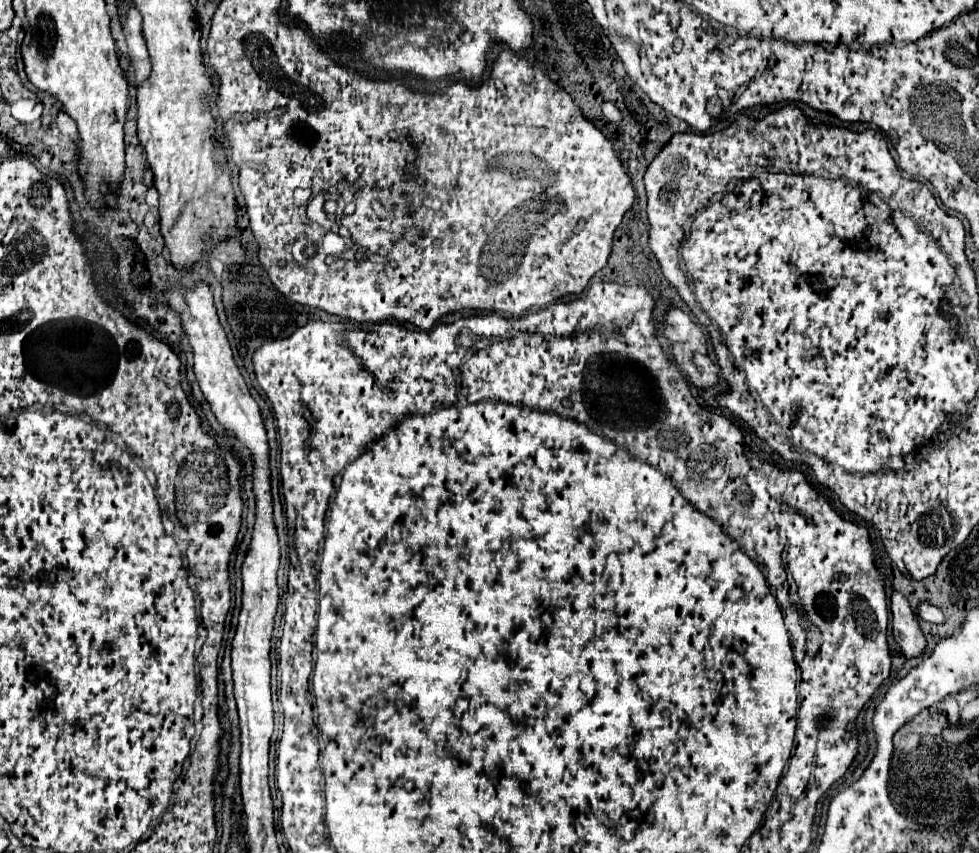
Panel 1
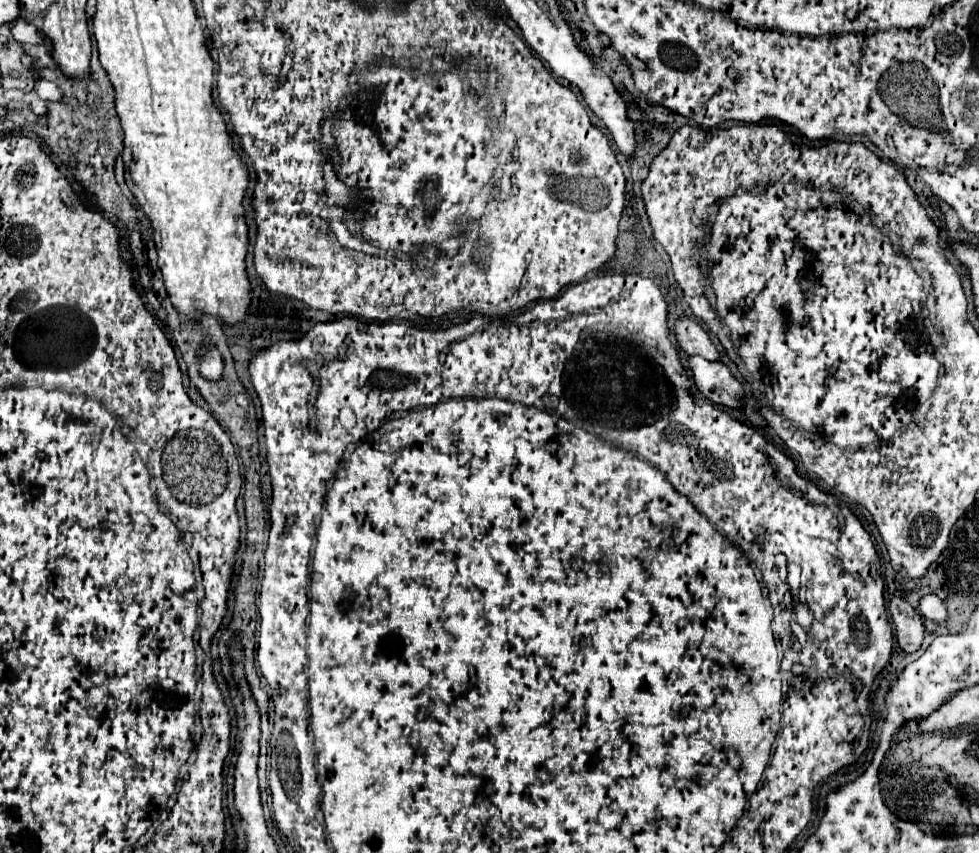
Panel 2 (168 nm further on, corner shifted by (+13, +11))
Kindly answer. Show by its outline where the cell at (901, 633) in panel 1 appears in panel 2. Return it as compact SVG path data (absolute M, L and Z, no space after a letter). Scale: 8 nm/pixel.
M893 597L889 601L889 613L893 619L893 627L895 627L895 637L899 647L905 653L913 653L921 647L923 643L923 623L921 617L917 615L917 611L901 597Z

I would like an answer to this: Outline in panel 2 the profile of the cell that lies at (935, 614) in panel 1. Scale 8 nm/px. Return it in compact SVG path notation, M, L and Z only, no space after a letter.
M925 595L921 597L919 601L919 611L925 619L931 619L931 621L945 621L947 619L947 609L943 605L943 601L937 597L937 595Z

